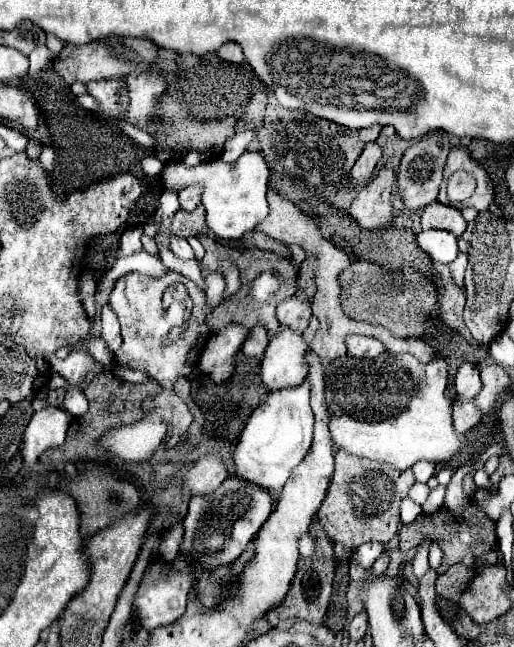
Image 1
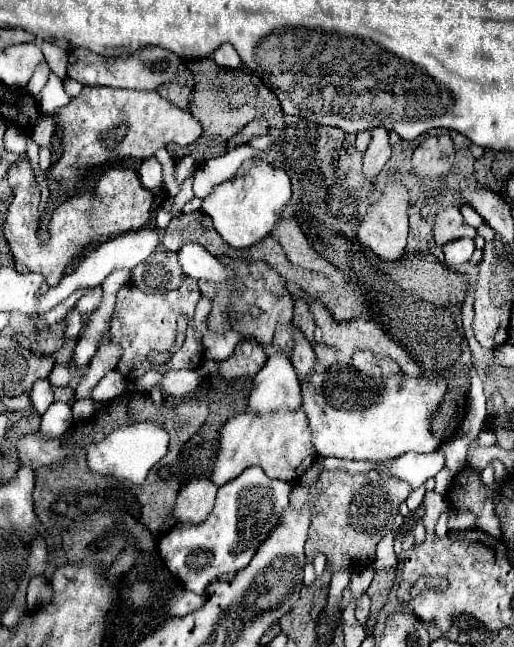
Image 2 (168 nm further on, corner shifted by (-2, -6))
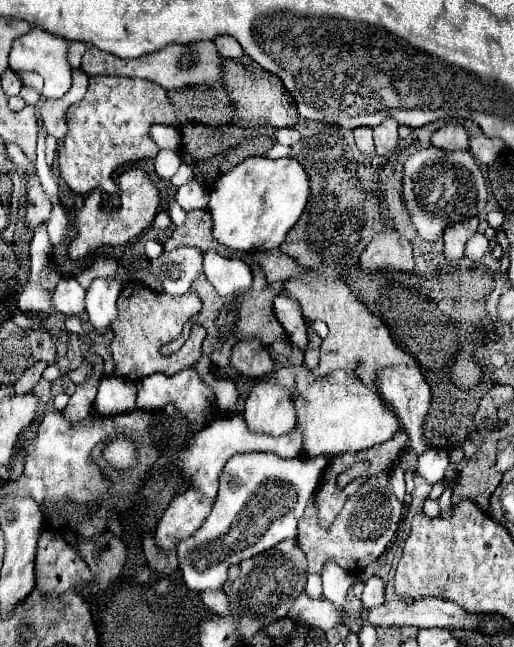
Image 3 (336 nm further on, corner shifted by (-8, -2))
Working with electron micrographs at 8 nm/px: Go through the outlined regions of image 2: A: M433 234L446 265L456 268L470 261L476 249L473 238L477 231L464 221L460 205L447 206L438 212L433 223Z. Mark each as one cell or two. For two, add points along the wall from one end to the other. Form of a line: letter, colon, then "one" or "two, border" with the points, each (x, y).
A: two, border (472, 238), (462, 237), (451, 240), (442, 249)

